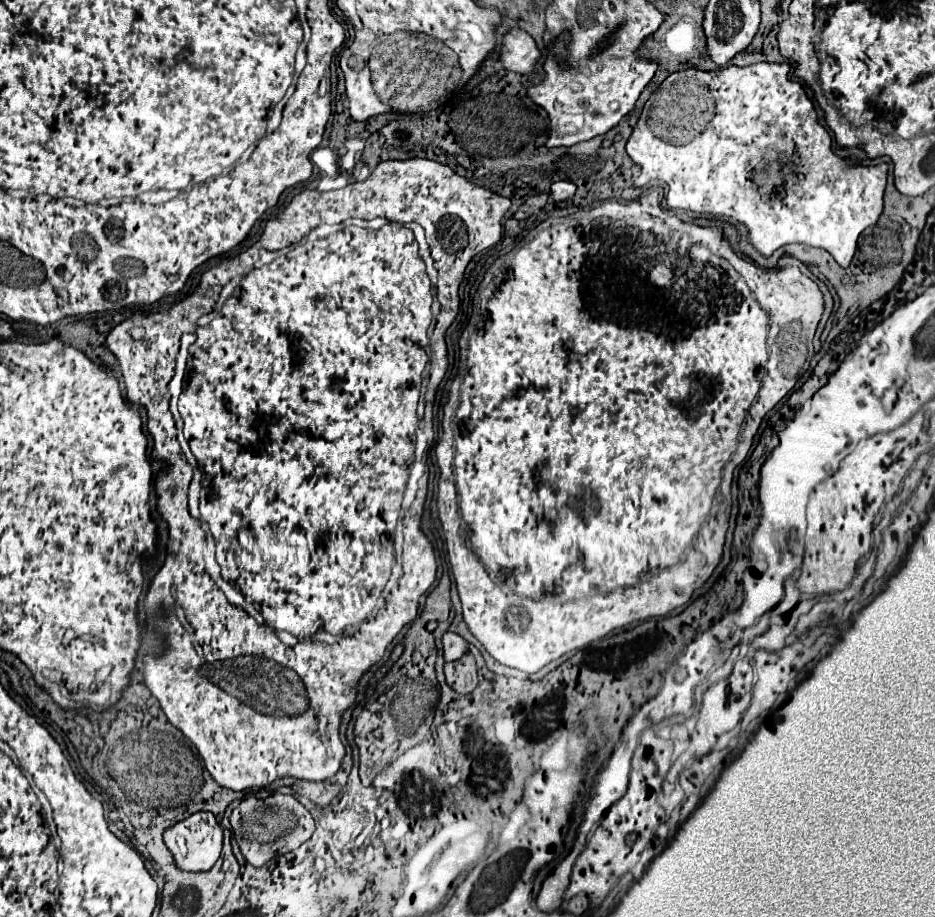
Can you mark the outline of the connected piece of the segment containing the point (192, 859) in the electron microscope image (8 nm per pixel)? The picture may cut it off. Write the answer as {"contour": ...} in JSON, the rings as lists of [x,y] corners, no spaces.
{"contour":[[[195,812],[189,818],[167,828],[163,834],[163,840],[165,840],[167,848],[171,850],[171,854],[175,856],[175,862],[181,870],[201,872],[201,870],[209,870],[217,862],[217,858],[221,856],[223,828],[211,812]]]}

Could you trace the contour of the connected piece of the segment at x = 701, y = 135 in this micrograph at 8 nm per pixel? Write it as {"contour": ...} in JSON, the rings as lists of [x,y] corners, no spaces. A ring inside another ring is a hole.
{"contour":[[[757,62],[751,66],[731,64],[711,72],[687,68],[669,74],[645,102],[641,118],[627,142],[627,154],[641,168],[641,174],[635,180],[637,188],[651,180],[663,180],[669,186],[671,208],[739,220],[749,230],[749,244],[767,258],[777,248],[799,242],[827,250],[839,266],[847,268],[857,250],[861,232],[873,226],[883,214],[887,164],[863,166],[833,152],[831,134],[819,124],[813,100],[805,94],[803,82],[791,76],[791,66],[787,62]],[[789,158],[795,166],[783,166],[783,174],[787,176],[785,194],[773,200],[761,196],[751,182],[751,172],[759,162],[763,166],[775,160],[787,164]]]}

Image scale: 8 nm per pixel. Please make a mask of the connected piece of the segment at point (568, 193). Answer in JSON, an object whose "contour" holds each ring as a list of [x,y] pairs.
{"contour":[[[561,180],[561,182],[555,182],[551,184],[551,198],[555,202],[563,202],[563,200],[571,200],[575,196],[575,190],[577,186],[569,180]]]}

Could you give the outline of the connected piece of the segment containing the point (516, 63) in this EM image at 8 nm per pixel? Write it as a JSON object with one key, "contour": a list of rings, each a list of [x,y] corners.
{"contour":[[[513,28],[503,38],[501,64],[507,70],[519,72],[519,74],[533,74],[541,56],[543,52],[541,48],[537,48],[537,42],[521,28]]]}

